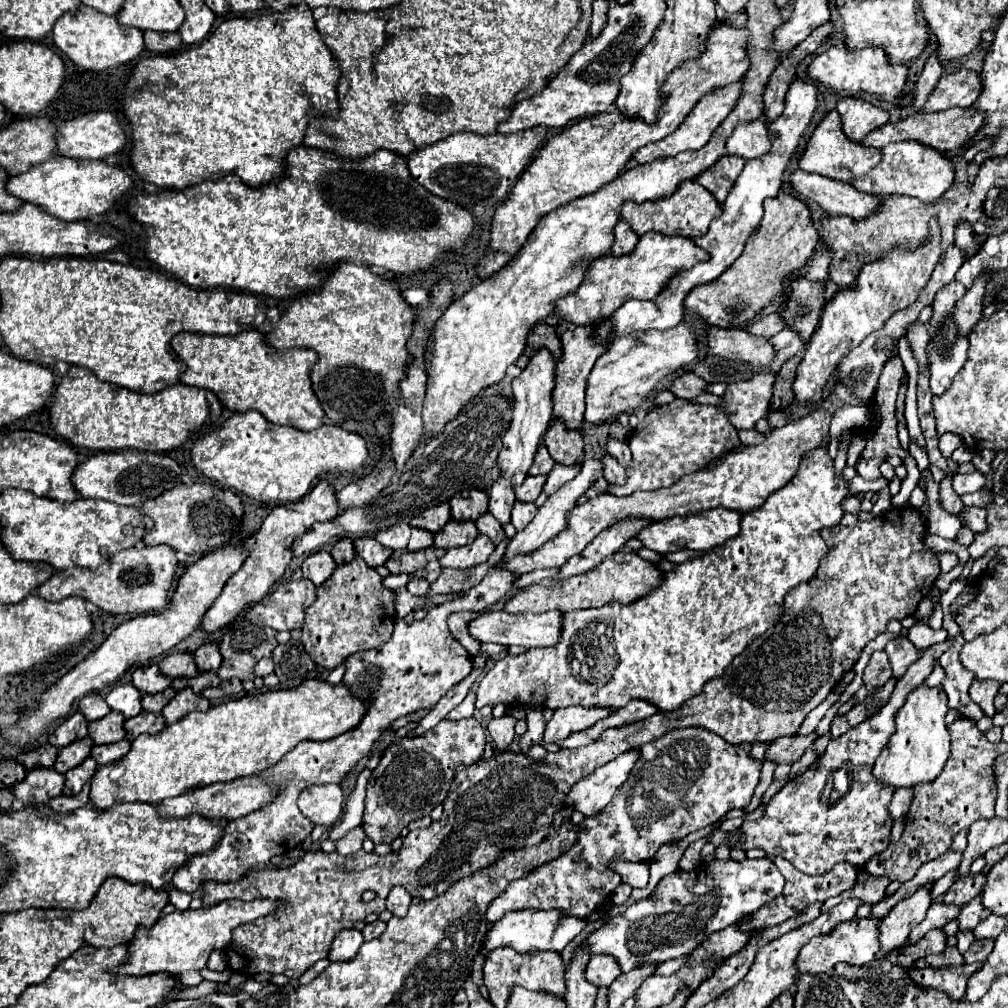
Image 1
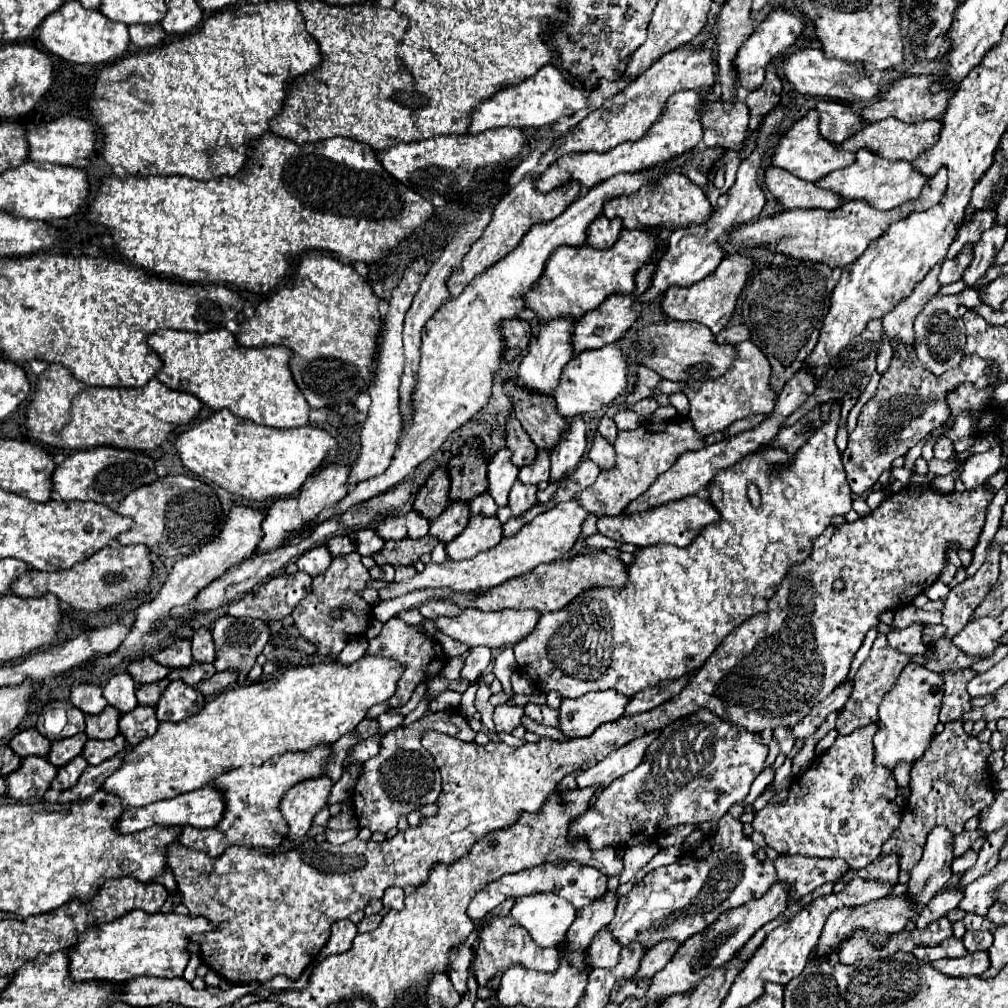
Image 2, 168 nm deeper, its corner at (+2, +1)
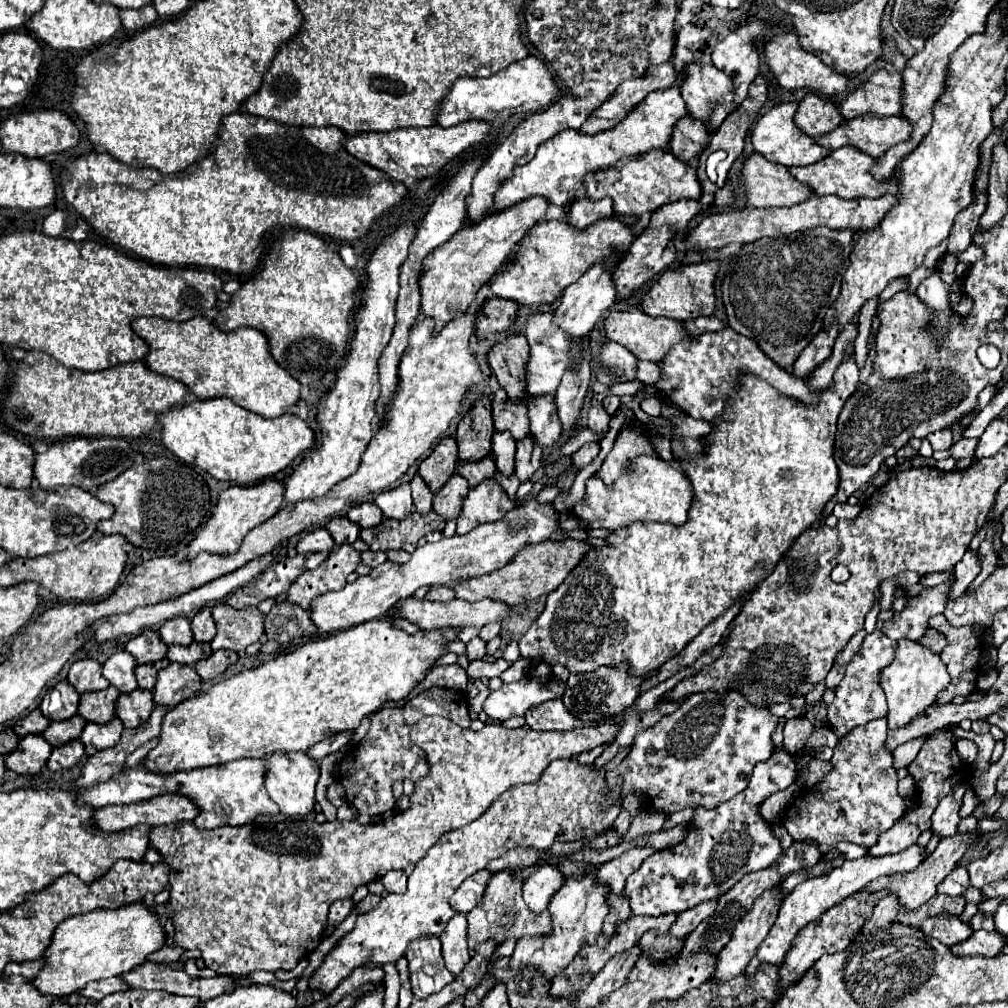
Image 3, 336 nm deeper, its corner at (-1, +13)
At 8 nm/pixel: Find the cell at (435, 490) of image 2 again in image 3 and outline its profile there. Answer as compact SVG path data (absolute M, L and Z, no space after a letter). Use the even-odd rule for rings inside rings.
M445 437L433 449L433 453L419 465L419 475L427 483L427 487L437 493L445 481L455 473L457 463L457 443L453 437Z

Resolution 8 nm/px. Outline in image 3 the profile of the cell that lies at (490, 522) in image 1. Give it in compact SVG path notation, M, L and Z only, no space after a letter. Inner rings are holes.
M485 457L483 461L477 461L477 463L459 463L457 469L455 469L459 475L463 475L471 487L477 487L481 481L485 479L491 479L495 477L497 469L495 469L495 463L491 457Z

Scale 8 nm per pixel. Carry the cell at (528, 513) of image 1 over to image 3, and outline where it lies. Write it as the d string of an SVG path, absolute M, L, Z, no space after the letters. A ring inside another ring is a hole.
M525 439L525 443L517 443L515 475L519 477L521 483L525 483L533 477L533 473L541 467L541 459L543 459L543 451L537 451L537 447L533 447L533 443L529 443L529 439Z

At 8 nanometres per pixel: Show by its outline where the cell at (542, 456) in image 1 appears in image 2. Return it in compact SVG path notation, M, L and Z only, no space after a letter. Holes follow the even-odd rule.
M514 417L506 419L506 443L508 443L508 449L512 451L514 465L524 467L524 465L530 465L534 461L538 449L534 447L534 443L530 441L526 431L518 423L518 419L514 419Z

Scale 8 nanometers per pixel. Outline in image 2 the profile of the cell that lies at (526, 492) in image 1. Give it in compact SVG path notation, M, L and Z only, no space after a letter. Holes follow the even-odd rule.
M538 449L538 459L534 459L530 467L522 467L518 473L518 479L522 483L532 483L532 485L538 485L540 481L548 481L550 479L550 451Z

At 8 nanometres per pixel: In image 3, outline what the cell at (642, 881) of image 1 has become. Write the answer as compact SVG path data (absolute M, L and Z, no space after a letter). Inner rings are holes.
M575 759L553 761L551 767L547 767L543 771L543 775L537 783L517 785L517 787L509 789L505 795L501 795L501 799L497 799L497 803L493 807L489 807L489 811L485 811L485 815L481 815L481 819L475 819L473 823L469 823L457 831L445 833L429 849L429 853L415 865L413 873L409 875L405 895L389 893L387 897L383 897L379 901L379 905L373 911L357 917L355 929L349 931L345 939L337 941L337 945L327 953L327 957L323 959L319 969L309 977L309 989L321 991L323 995L329 995L357 967L367 965L367 963L377 963L377 965L397 963L397 959L401 959L405 955L409 941L415 941L421 937L439 937L443 933L443 929L447 927L447 921L457 913L449 903L449 899L457 891L457 887L473 873L485 869L489 865L489 861L505 855L505 851L517 849L517 847L543 851L543 849L549 849L555 841L591 839L595 835L609 831L615 817L619 815L619 811L621 811L621 797L617 795L617 791L607 789L605 775L601 775L599 769L595 769L593 765L579 765Z

